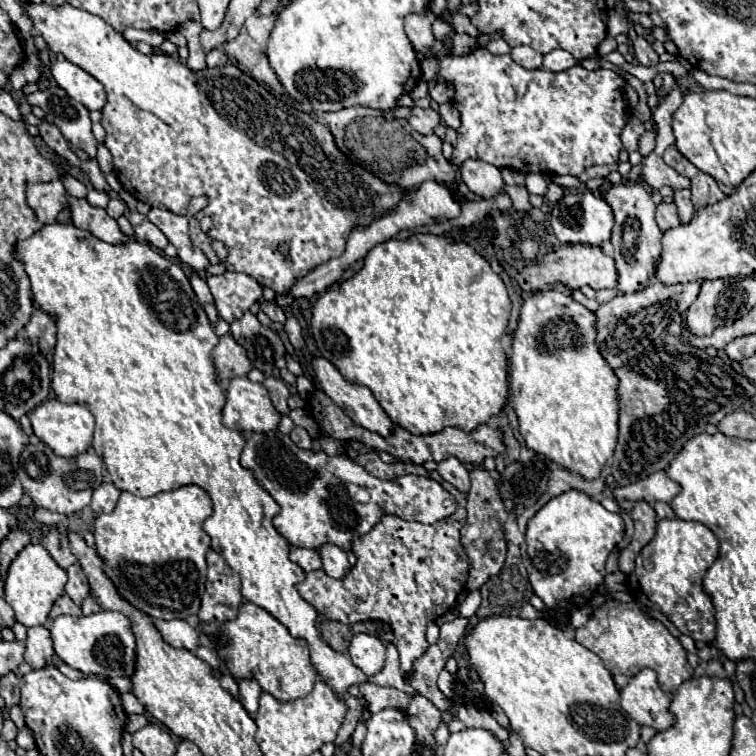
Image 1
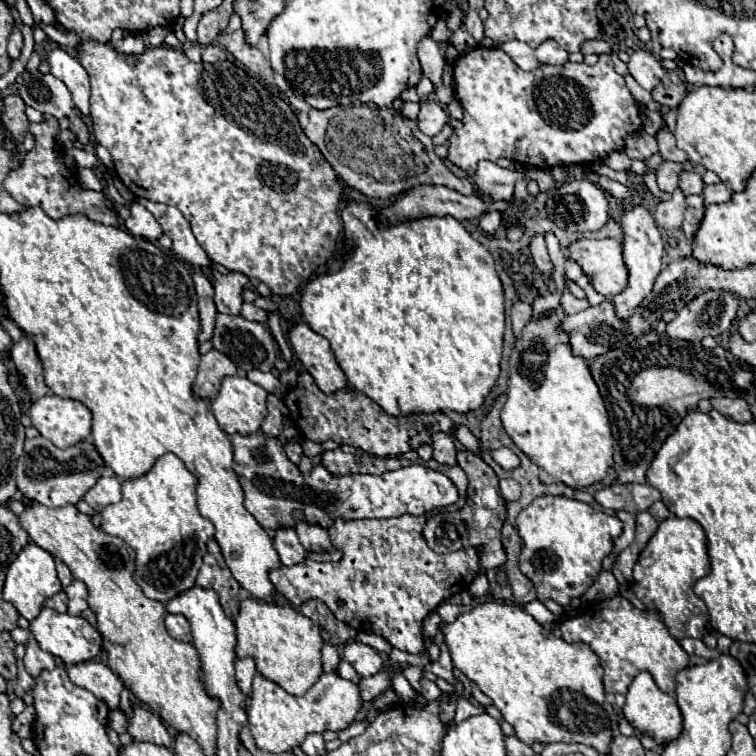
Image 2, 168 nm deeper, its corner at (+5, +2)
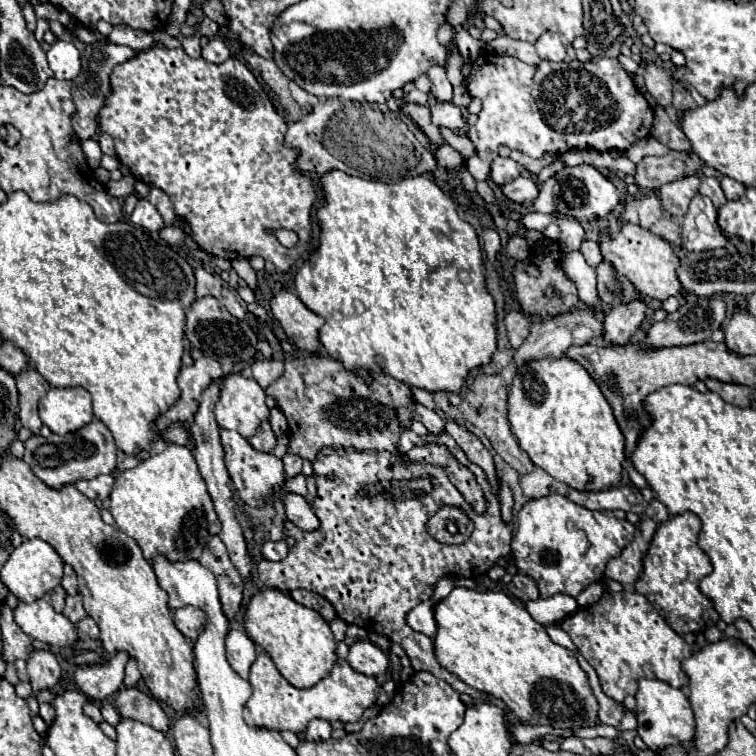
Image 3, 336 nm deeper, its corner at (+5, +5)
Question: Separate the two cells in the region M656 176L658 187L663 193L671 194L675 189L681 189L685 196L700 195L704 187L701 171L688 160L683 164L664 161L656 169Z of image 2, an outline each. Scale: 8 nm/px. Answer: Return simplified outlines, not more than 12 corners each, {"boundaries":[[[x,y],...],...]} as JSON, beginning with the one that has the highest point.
{"boundaries":[[[664,161],[656,169],[656,181],[663,193],[678,189],[678,174],[694,170],[690,161]],[[680,171],[678,189],[685,196],[700,195],[704,187],[701,171]]]}

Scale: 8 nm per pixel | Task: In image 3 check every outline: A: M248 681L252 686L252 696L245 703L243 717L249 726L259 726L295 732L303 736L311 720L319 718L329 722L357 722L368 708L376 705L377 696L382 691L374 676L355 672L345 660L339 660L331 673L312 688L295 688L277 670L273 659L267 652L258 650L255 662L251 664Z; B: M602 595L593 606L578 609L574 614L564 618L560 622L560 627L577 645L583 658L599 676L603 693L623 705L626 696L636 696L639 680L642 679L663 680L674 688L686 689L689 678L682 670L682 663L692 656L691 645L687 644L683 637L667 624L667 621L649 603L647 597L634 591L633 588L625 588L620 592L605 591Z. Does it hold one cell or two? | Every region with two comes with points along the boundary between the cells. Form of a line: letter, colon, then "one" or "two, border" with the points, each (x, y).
A: one
B: one

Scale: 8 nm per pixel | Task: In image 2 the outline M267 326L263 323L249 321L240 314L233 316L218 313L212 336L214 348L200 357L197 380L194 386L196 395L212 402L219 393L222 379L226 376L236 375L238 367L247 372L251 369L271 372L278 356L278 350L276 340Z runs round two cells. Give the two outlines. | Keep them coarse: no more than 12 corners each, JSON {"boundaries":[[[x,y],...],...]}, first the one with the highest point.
{"boundaries":[[[218,313],[214,349],[244,371],[271,372],[268,325]],[[214,348],[201,355],[194,390],[210,402],[232,359]]]}

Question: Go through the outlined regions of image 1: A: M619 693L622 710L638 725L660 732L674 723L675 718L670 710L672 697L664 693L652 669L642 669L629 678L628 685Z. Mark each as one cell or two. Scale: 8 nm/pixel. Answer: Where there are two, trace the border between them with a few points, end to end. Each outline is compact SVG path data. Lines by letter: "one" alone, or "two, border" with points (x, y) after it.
A: one

